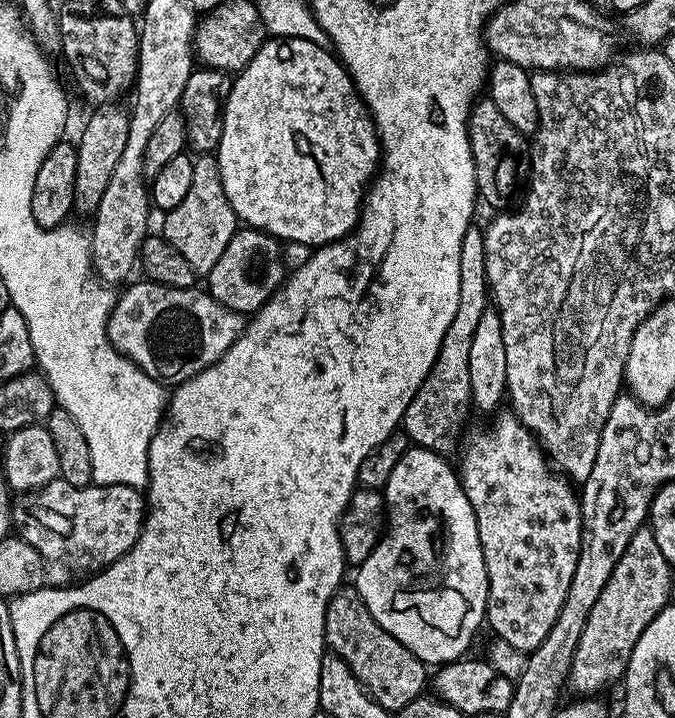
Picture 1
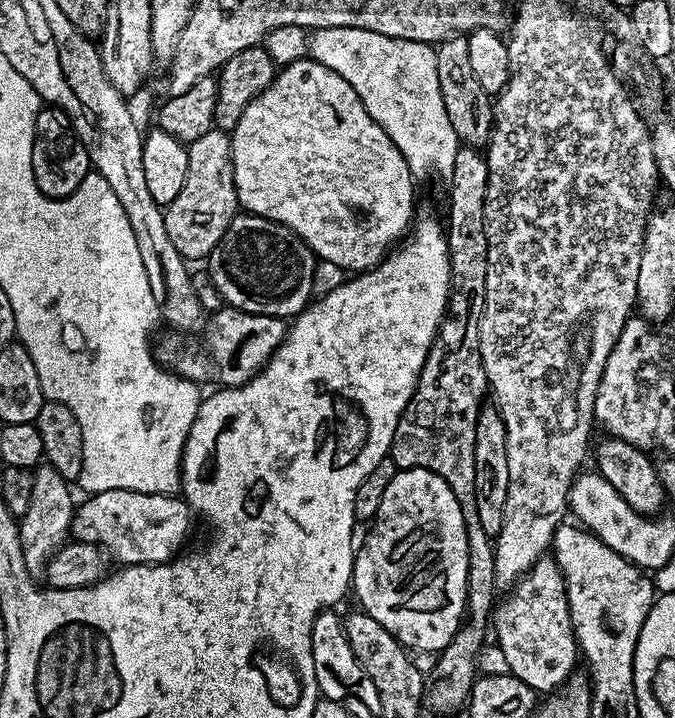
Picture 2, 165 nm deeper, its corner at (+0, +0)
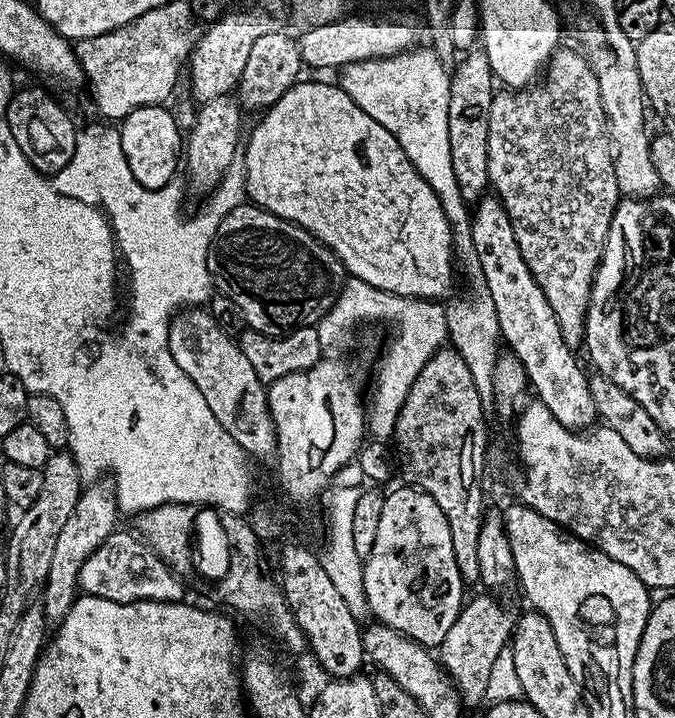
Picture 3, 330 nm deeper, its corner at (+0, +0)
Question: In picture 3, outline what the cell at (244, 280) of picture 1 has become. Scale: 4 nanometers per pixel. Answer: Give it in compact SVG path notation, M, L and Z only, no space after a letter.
M251 202L233 207L218 226L208 254L208 269L213 285L242 310L245 325L253 332L264 332L268 336L278 336L301 326L319 325L334 306L346 279L344 263L331 248L321 244L305 228L278 218Z

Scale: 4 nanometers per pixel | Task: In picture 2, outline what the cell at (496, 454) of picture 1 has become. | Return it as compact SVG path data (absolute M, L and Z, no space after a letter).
M541 558L505 596L494 609L495 643L506 656L511 675L538 694L551 694L568 681L578 664L577 631L572 627L564 569L557 566L555 559Z

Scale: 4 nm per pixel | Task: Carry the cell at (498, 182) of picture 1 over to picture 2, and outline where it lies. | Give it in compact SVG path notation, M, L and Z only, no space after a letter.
M464 34L449 36L440 41L436 48L438 62L438 86L442 90L442 106L446 106L446 118L454 126L461 145L483 149L492 139L494 127L494 100L482 88L469 61L468 37Z

